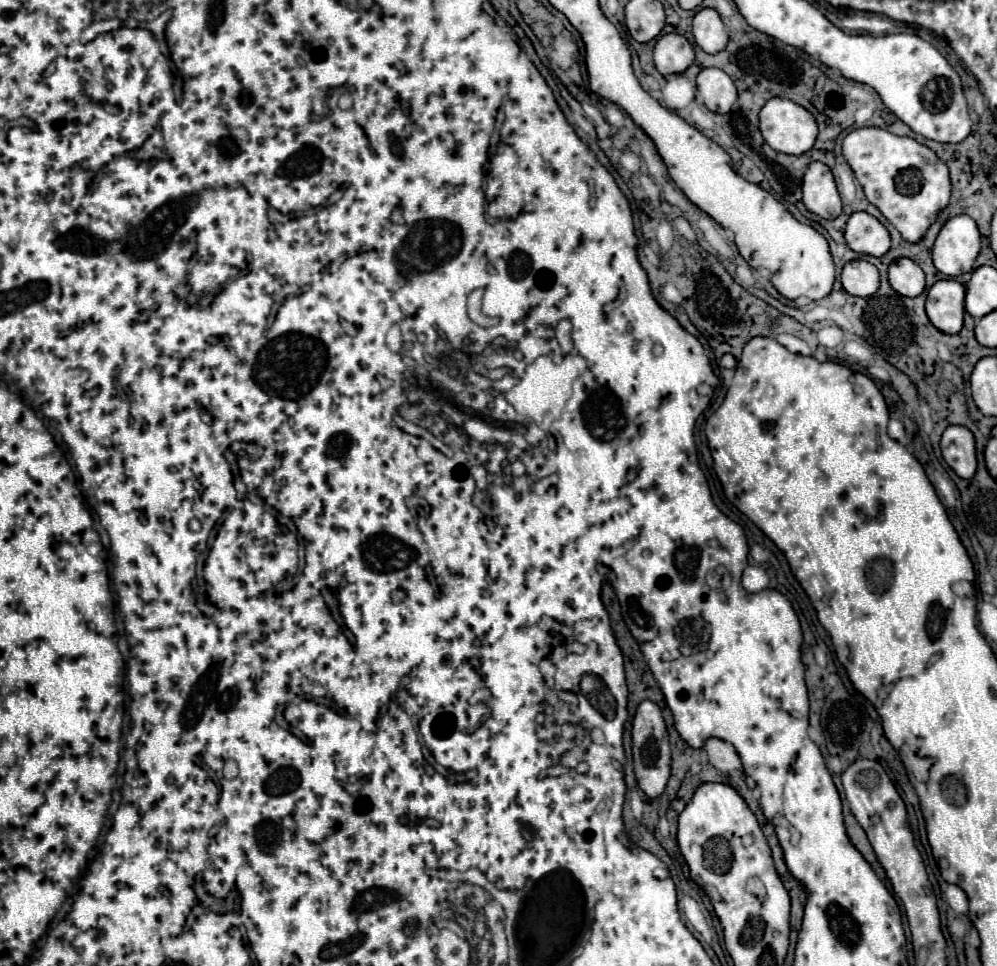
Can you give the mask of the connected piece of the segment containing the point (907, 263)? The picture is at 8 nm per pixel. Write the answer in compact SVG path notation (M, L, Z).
M900 258L900 260L892 262L888 268L888 278L890 278L890 286L898 294L910 296L910 298L922 294L924 286L926 286L922 268L910 258Z

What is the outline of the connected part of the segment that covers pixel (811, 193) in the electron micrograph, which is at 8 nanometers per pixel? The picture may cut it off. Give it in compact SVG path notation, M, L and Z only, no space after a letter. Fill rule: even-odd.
M822 162L810 164L808 172L804 174L802 192L804 192L802 200L810 212L828 220L840 216L842 212L840 194L836 190L834 176L826 164Z

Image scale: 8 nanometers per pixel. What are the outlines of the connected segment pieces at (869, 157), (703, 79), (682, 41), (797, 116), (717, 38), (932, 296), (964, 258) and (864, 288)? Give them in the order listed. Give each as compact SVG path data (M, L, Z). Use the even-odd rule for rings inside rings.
M856 128L842 142L842 154L854 170L870 204L874 204L906 242L922 242L940 210L950 202L948 166L934 150L882 128Z
M704 68L698 74L698 92L704 100L704 106L712 112L726 114L732 110L732 104L738 98L734 82L720 68Z
M672 32L658 38L654 48L654 64L660 74L682 74L692 62L694 50L684 36Z
M772 98L760 112L760 130L764 140L784 154L804 154L816 142L814 116L788 98Z
M702 8L694 16L692 34L694 34L696 44L708 54L720 52L728 44L728 34L724 30L724 24L722 24L718 12L712 8Z
M938 280L928 290L926 314L944 334L958 334L964 326L964 286L958 280Z
M958 214L942 226L932 248L932 258L942 274L956 278L972 272L978 252L980 232L976 222L966 214Z
M850 260L844 266L840 278L844 290L852 296L872 296L880 286L876 266L866 260Z

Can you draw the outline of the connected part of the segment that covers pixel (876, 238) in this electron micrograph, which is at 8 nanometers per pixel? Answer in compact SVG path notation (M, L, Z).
M854 212L848 218L846 244L854 252L864 252L870 256L884 256L890 250L890 234L888 230L868 212Z

